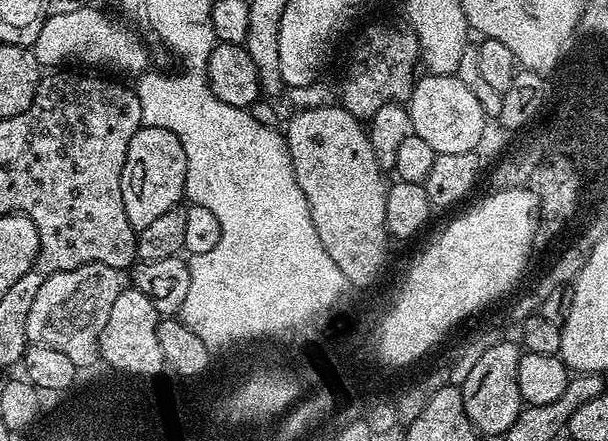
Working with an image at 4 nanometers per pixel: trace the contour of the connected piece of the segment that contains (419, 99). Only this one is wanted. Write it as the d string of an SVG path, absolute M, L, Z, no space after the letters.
M428 73L425 76L417 80L416 87L412 91L412 98L408 101L413 134L429 143L439 155L475 151L488 122L478 97L467 89L457 75Z

